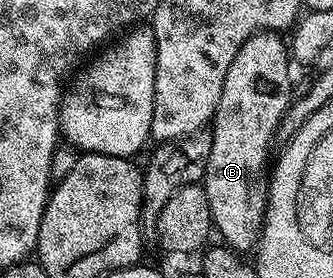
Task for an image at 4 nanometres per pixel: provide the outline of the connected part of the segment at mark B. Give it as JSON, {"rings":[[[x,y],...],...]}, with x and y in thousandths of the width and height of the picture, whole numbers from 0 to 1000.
{"rings":[[[778,115],[754,129],[724,165],[724,180],[712,180],[712,209],[700,209],[700,237],[688,237],[688,266],[676,266],[676,295],[664,309],[664,353],[652,367],[652,396],[640,421],[640,442],[628,460],[634,493],[634,536],[628,540],[628,583],[622,586],[622,619],[610,629],[607,669],[616,698],[628,712],[628,755],[634,759],[634,802],[643,831],[670,845],[667,874],[679,888],[721,910],[739,914],[742,903],[763,896],[778,871],[778,849],[790,838],[790,791],[799,788],[802,755],[802,680],[808,665],[808,579],[817,572],[820,547],[811,547],[814,514],[823,511],[826,489],[838,475],[838,446],[850,435],[850,414],[862,406],[862,392],[874,385],[880,356],[880,327],[874,331],[874,245],[862,234],[868,219],[865,162],[832,133],[841,126],[805,115]]]}

